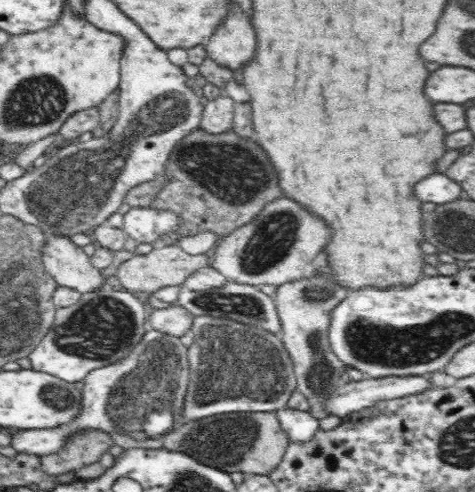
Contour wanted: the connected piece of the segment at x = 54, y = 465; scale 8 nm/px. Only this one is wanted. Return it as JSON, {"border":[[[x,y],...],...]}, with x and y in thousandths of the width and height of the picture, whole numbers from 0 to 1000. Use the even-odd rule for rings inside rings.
{"border":[[[211,876],[158,886],[137,902],[126,923],[84,929],[88,955],[109,967],[149,955],[160,959],[166,951],[206,941],[211,929],[244,898],[246,888]]]}

